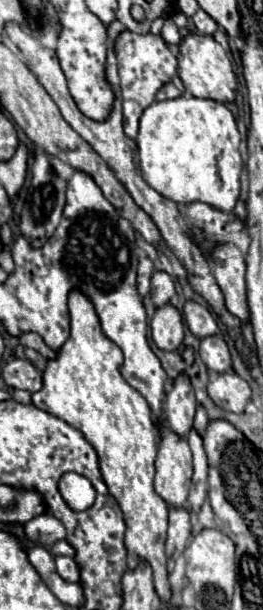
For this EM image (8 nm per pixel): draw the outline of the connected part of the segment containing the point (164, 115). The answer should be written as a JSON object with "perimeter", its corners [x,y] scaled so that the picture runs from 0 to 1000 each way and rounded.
{"perimeter":[[[673,159],[589,166],[567,172],[529,195],[529,270],[544,293],[620,323],[665,333],[734,333],[772,330],[802,339],[833,339],[840,346],[886,346],[909,326],[909,290],[924,277],[924,261],[909,251],[916,221],[894,205],[886,185],[810,162],[749,162],[749,159]]]}

